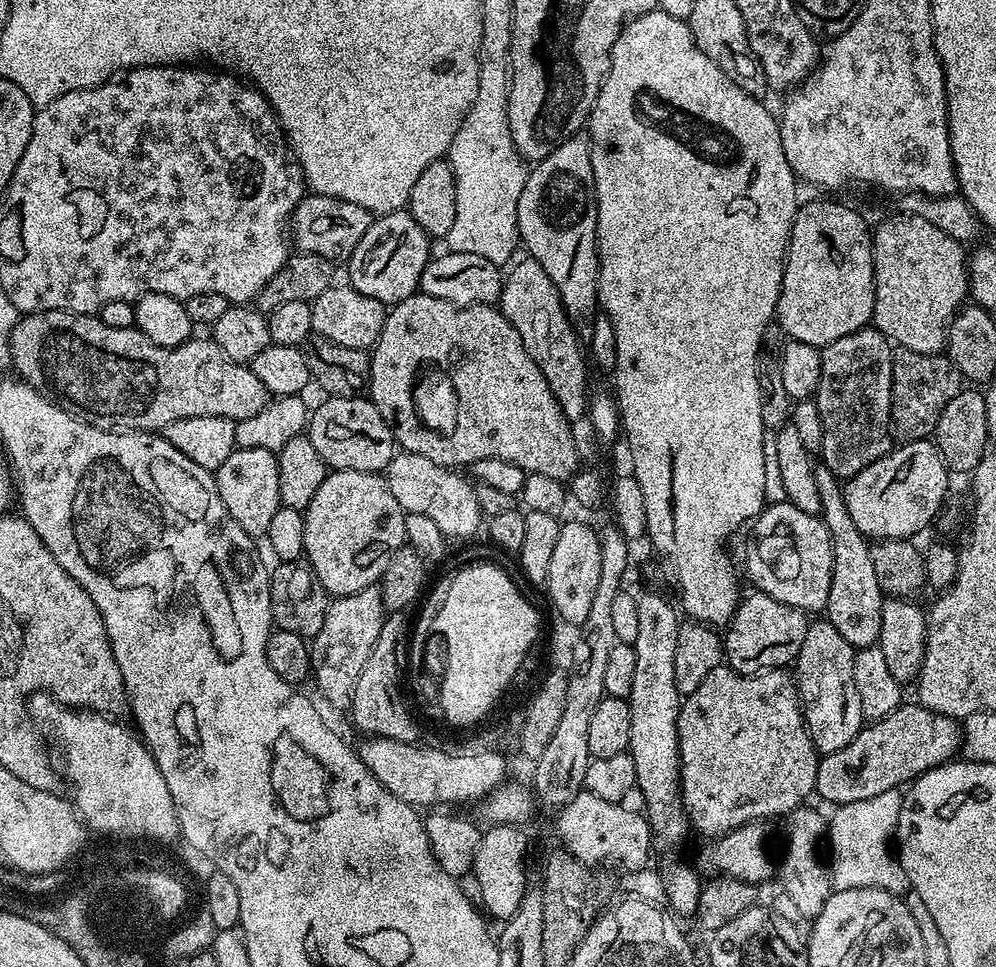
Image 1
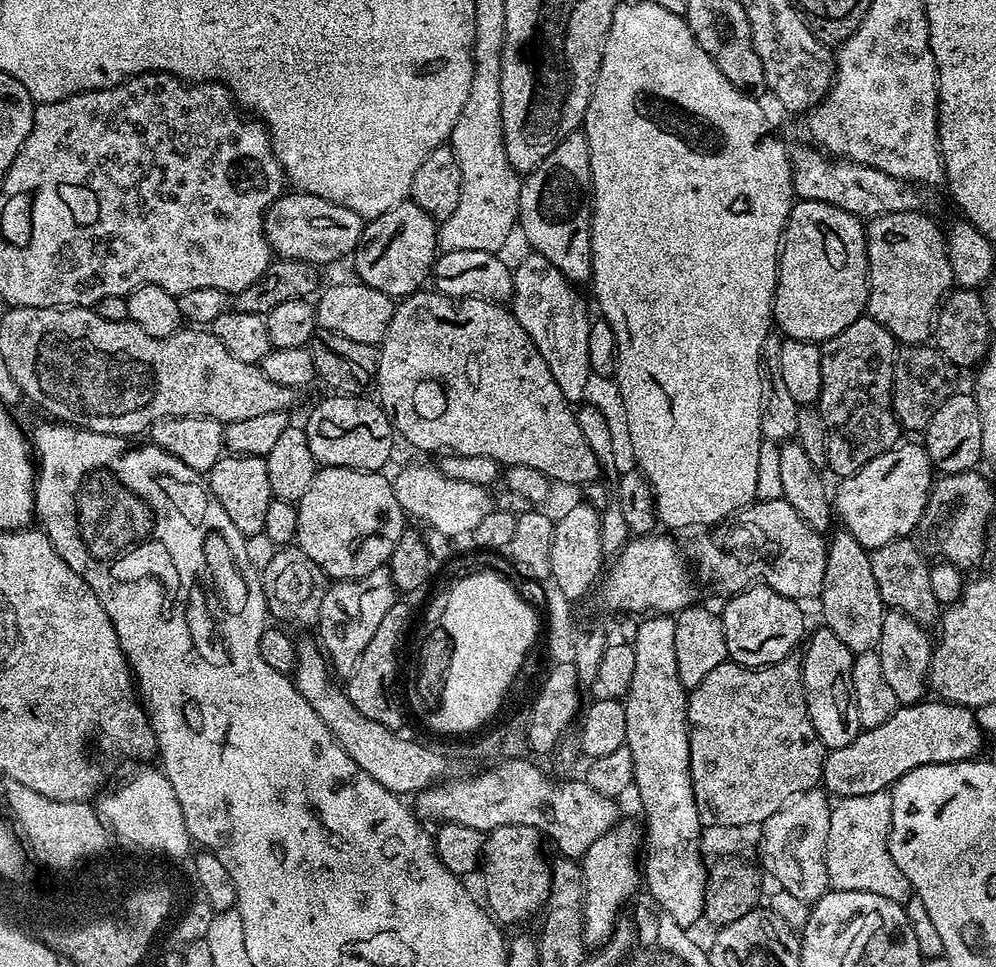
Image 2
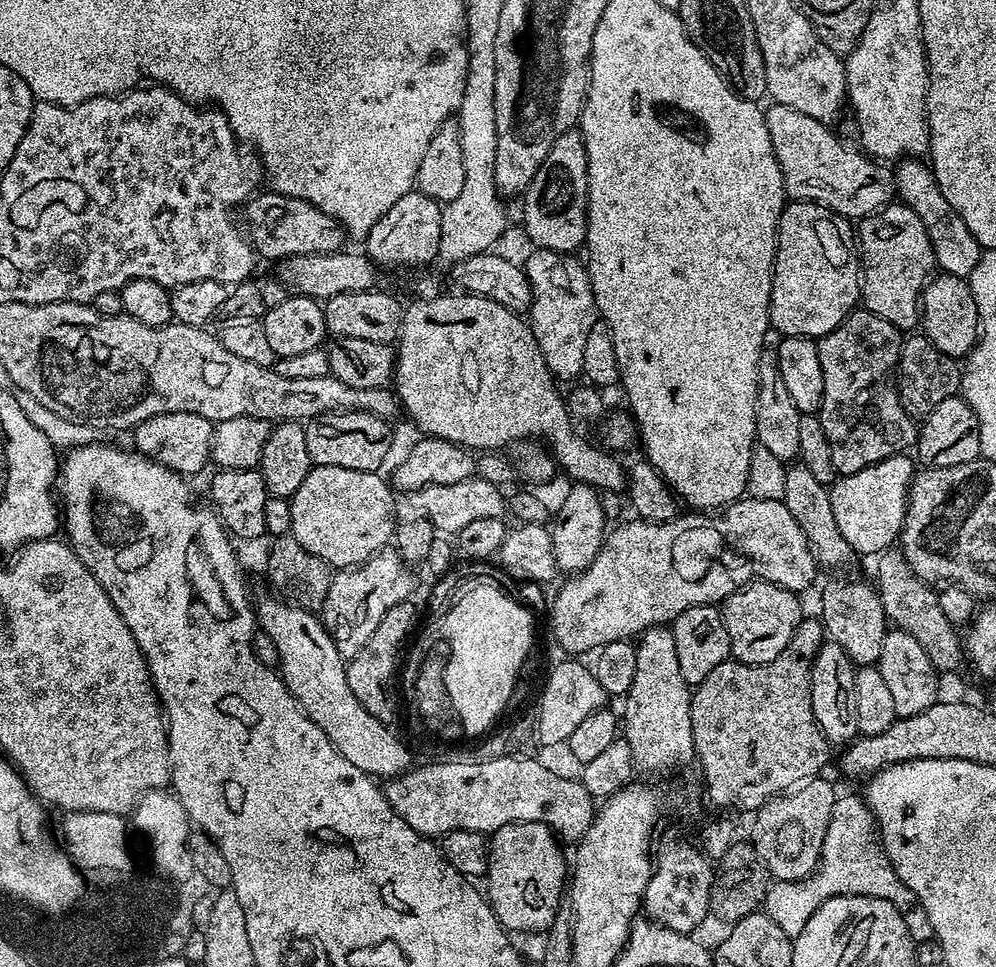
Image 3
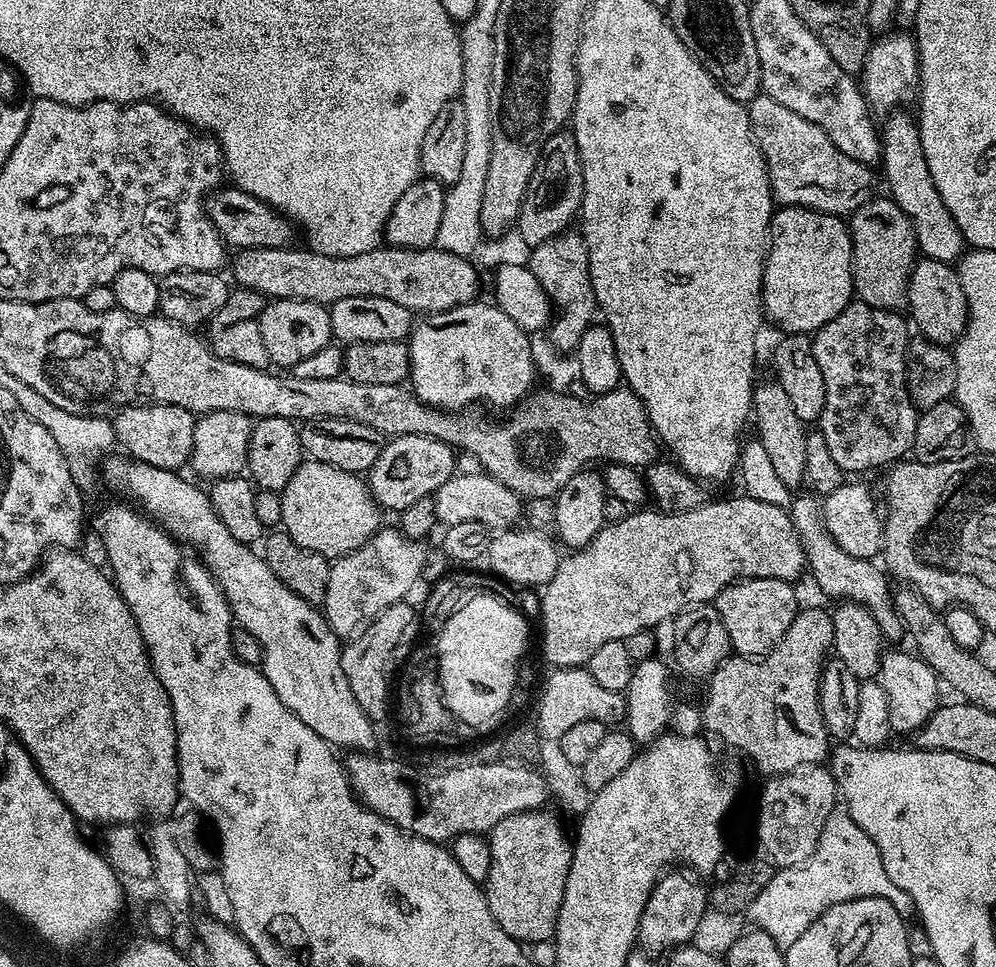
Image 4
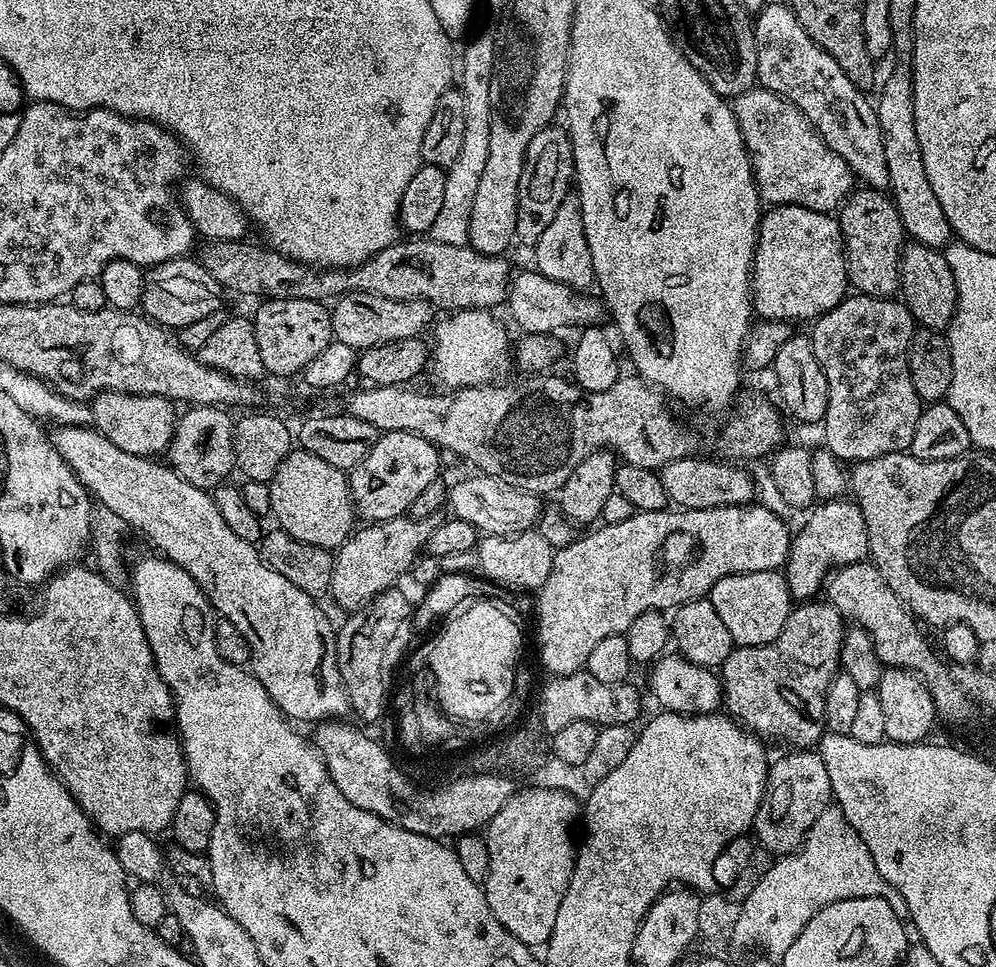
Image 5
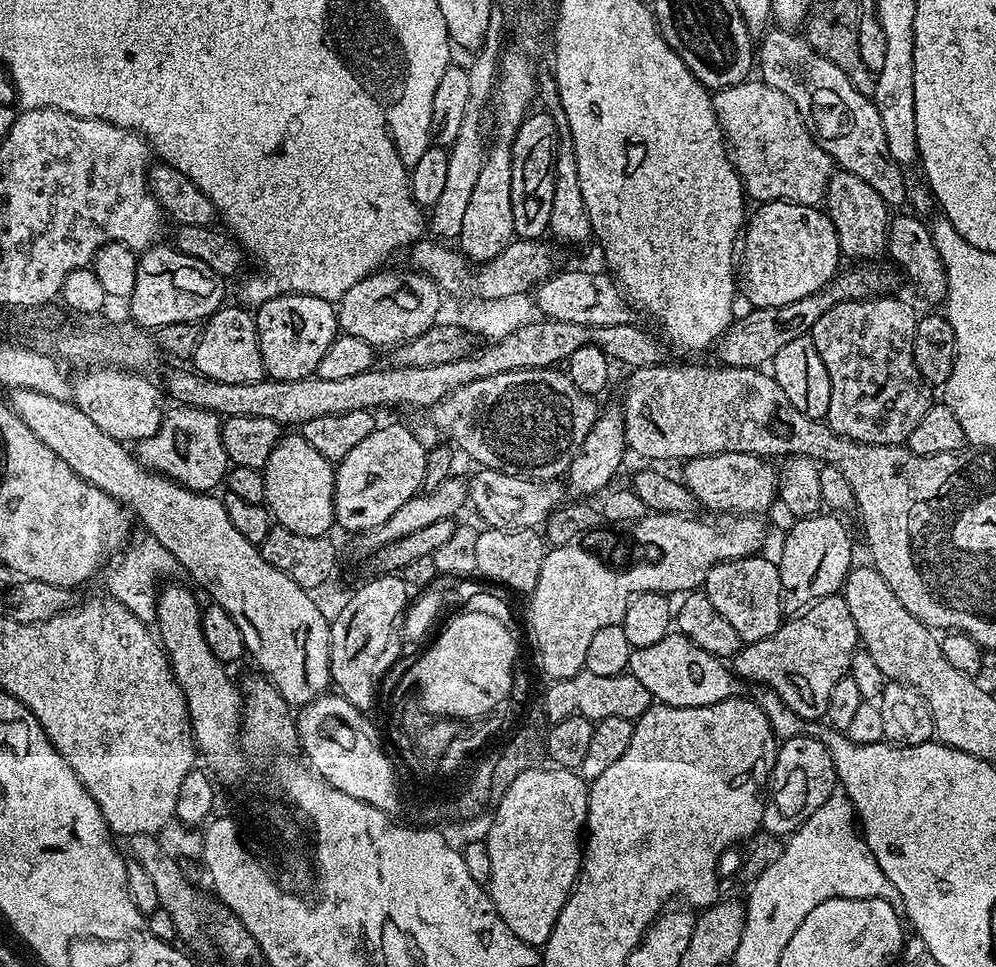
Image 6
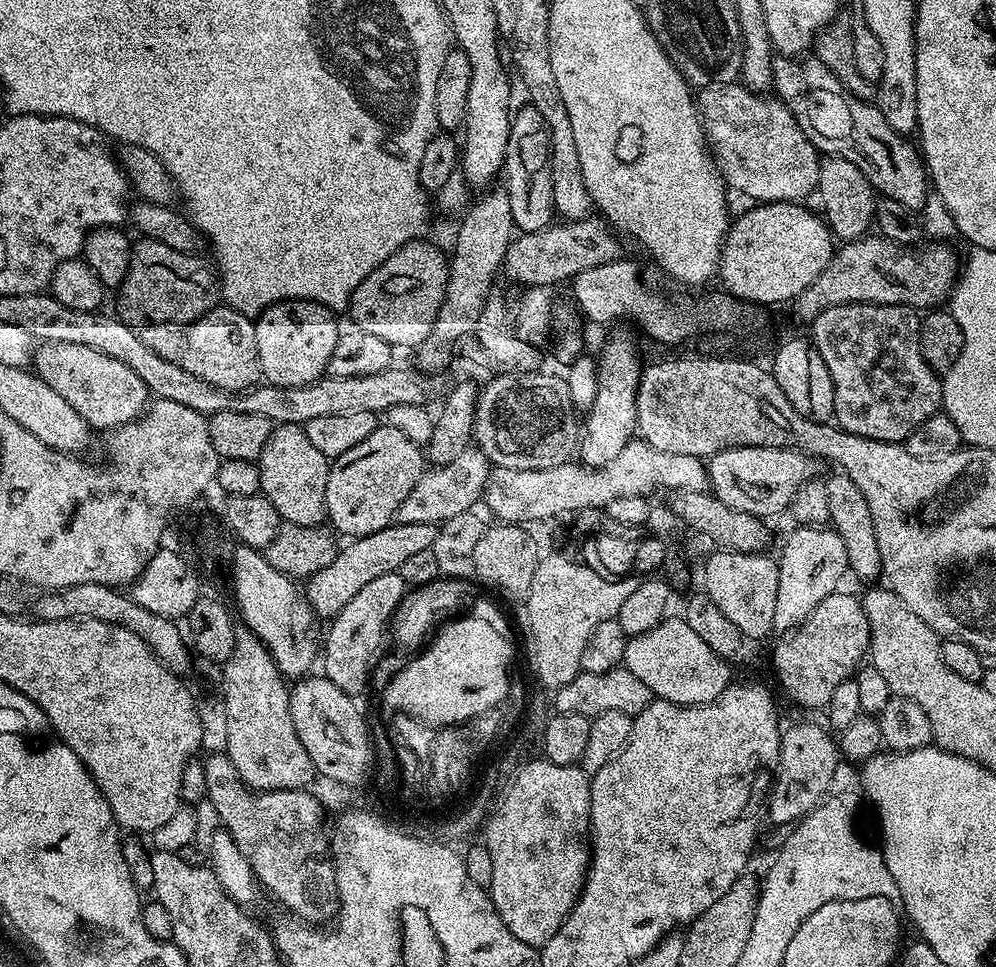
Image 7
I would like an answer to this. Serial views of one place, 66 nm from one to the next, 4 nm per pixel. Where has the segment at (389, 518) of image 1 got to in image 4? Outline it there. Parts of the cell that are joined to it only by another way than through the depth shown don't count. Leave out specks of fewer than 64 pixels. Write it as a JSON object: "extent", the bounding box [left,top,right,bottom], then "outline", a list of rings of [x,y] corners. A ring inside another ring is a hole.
{"extent":[279,459,382,558],"outline":[[[305,459],[279,494],[283,531],[294,538],[298,546],[306,546],[306,550],[314,550],[329,558],[339,558],[358,550],[358,546],[382,527],[382,509],[367,483],[357,473],[338,470],[338,466],[326,462]]]}

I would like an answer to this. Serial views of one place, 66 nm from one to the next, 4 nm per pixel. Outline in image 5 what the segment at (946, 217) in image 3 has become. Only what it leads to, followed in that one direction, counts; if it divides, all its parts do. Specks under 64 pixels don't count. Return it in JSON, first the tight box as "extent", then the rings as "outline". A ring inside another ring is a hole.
{"extent":[875,71,954,249],"outline":[[[907,71],[892,76],[879,89],[880,101],[875,101],[878,126],[882,130],[882,146],[886,150],[886,170],[888,171],[887,191],[896,205],[898,214],[904,223],[905,233],[915,243],[925,244],[931,248],[943,249],[953,239],[954,233],[950,222],[946,222],[946,214],[942,214],[942,206],[938,198],[934,198],[934,190],[930,186],[930,178],[926,178],[926,166],[922,162],[922,146],[918,146],[918,130],[914,130],[914,94],[912,93],[912,77]]]}

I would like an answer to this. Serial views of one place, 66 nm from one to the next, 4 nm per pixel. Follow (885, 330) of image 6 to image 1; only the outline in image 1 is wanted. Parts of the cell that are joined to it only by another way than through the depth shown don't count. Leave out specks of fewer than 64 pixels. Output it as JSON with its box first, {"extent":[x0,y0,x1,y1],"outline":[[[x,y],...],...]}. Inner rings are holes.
{"extent":[814,326,894,481],"outline":[[[875,326],[854,330],[854,334],[830,342],[821,351],[822,374],[814,397],[822,418],[822,446],[818,456],[841,481],[851,480],[894,447],[893,351],[888,337]]]}

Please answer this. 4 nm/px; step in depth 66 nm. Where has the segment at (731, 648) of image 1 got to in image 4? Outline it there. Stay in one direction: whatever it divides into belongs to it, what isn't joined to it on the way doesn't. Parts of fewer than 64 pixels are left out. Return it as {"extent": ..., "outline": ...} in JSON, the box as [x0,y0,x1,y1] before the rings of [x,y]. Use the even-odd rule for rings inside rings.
{"extent":[714,578,798,658],"outline":[[[754,578],[753,580],[737,580],[718,593],[714,607],[722,618],[722,626],[726,626],[726,634],[730,634],[732,651],[737,656],[759,658],[778,642],[790,630],[790,622],[794,622],[798,611],[796,592],[791,583],[778,578]]]}

